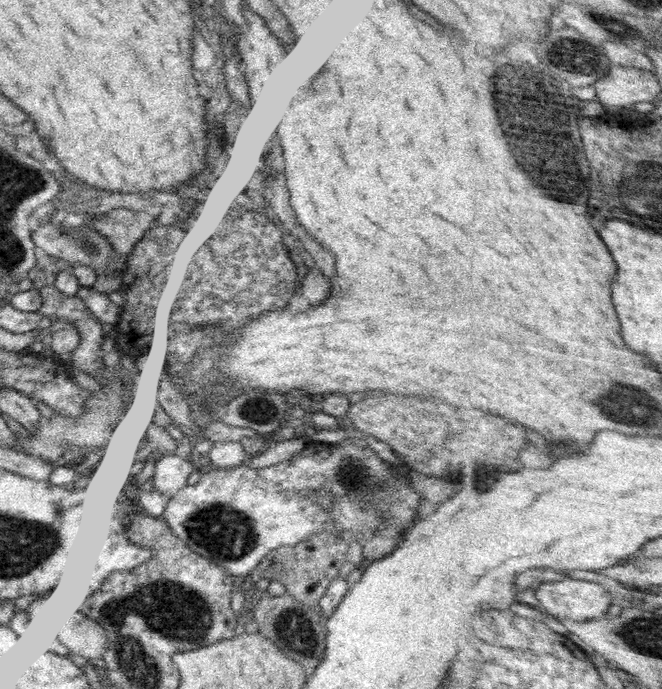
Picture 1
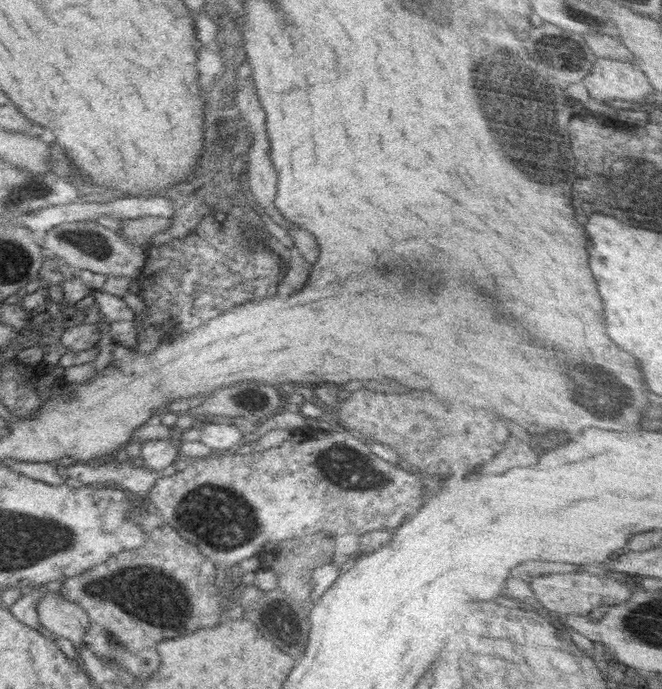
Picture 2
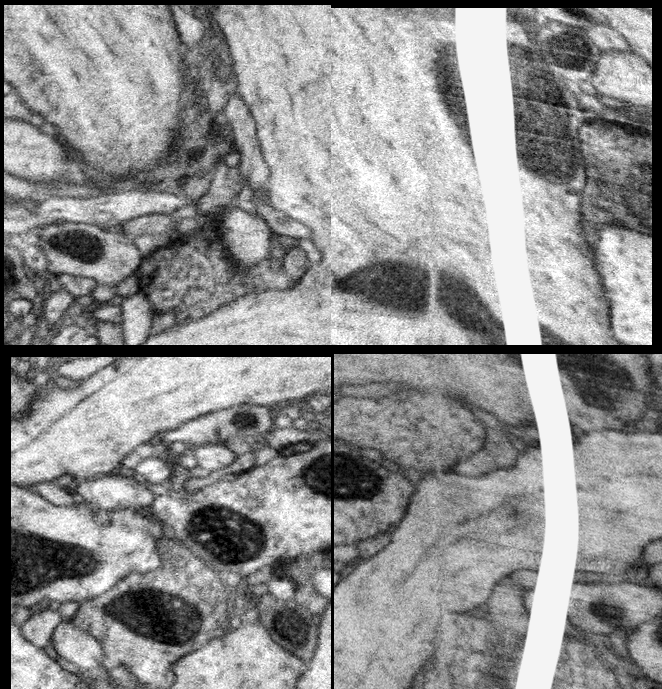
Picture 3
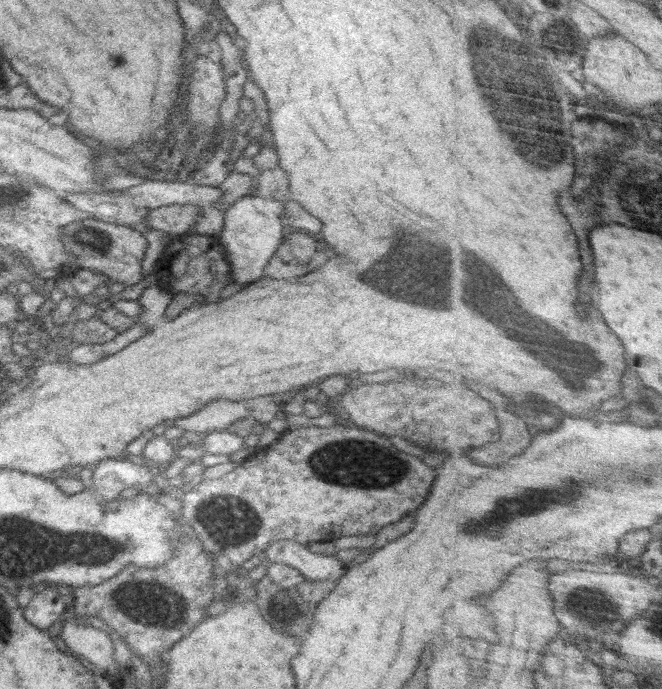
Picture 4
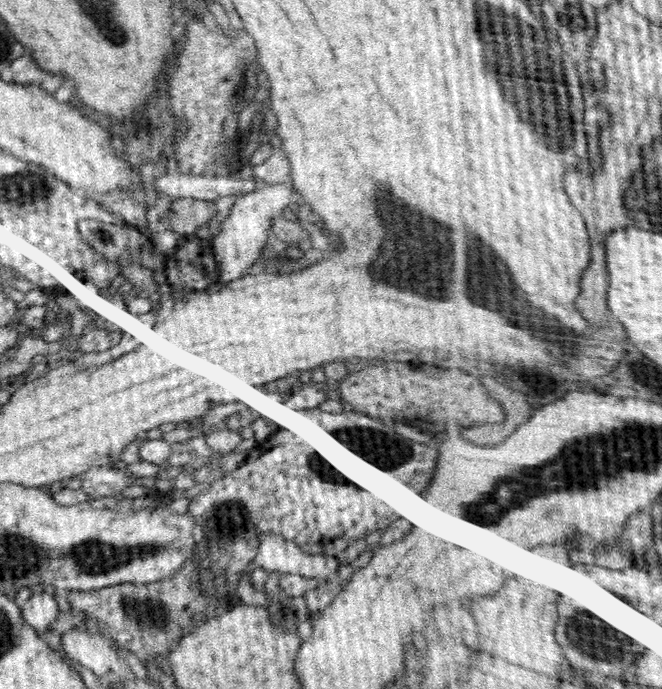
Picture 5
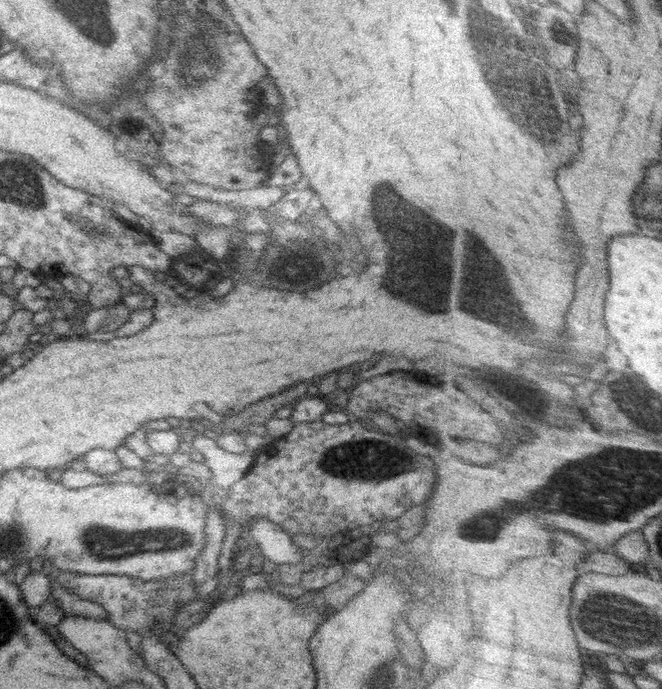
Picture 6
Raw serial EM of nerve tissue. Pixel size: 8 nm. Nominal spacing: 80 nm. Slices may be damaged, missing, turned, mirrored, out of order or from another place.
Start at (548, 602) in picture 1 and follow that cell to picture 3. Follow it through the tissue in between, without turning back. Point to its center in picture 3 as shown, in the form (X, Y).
(599, 609)

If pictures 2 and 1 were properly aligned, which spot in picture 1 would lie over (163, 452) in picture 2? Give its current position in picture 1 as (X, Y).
(176, 466)

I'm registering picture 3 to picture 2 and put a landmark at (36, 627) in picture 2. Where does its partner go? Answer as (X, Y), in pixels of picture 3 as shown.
(45, 654)

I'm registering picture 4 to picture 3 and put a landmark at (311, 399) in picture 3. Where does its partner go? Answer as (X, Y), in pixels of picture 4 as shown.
(319, 387)

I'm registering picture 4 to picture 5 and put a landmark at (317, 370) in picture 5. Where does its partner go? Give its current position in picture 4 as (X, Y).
(320, 381)

